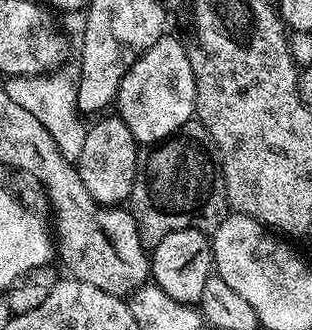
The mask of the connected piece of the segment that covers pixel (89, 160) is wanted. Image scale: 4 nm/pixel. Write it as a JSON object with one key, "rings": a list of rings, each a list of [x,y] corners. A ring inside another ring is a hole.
{"rings":[[[117,114],[102,118],[95,120],[100,121],[93,123],[91,127],[86,127],[85,144],[81,144],[79,149],[77,169],[81,184],[89,188],[89,196],[93,196],[93,200],[97,200],[100,206],[119,206],[126,203],[133,192],[141,146]]]}

